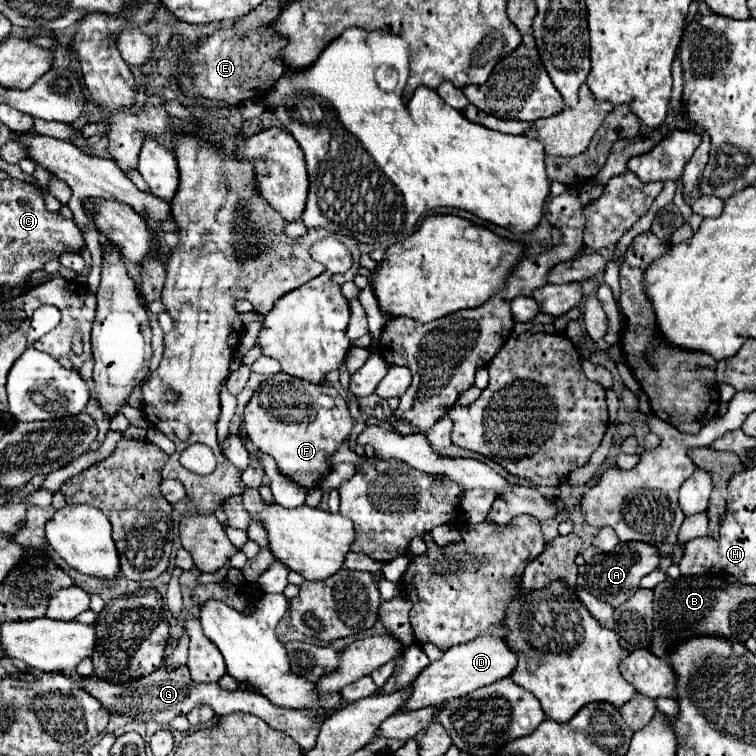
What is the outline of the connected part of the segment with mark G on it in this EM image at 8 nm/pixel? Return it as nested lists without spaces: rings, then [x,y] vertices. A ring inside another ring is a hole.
[[[162,664],[156,672],[152,672],[148,676],[142,676],[138,680],[132,680],[128,684],[114,684],[110,680],[98,678],[98,676],[76,676],[74,680],[88,694],[92,694],[96,700],[100,700],[100,704],[108,712],[112,712],[112,714],[124,714],[124,716],[130,716],[132,720],[158,722],[160,726],[168,726],[172,718],[176,718],[180,714],[188,714],[190,710],[202,706],[202,704],[208,704],[208,706],[212,706],[212,710],[216,714],[222,714],[222,716],[228,714],[228,712],[236,712],[236,710],[256,714],[266,724],[270,724],[272,728],[292,736],[302,746],[302,750],[312,748],[312,744],[316,742],[316,736],[318,736],[318,728],[320,728],[320,722],[316,722],[316,716],[312,720],[312,712],[308,712],[308,710],[278,708],[268,698],[264,698],[262,694],[252,694],[252,692],[246,692],[246,690],[228,692],[228,690],[222,690],[218,684],[196,684],[190,678],[188,666],[176,666],[176,668],[168,670],[166,664]]]

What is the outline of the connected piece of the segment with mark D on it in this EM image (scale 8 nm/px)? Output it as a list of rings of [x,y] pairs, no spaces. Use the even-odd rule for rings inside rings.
[[[478,636],[472,642],[452,646],[444,652],[444,660],[430,662],[424,672],[418,674],[418,678],[410,684],[410,698],[404,702],[400,712],[412,712],[426,706],[440,706],[446,700],[466,696],[468,692],[492,684],[500,678],[510,676],[510,672],[516,666],[516,654],[504,644],[504,638],[494,636]]]

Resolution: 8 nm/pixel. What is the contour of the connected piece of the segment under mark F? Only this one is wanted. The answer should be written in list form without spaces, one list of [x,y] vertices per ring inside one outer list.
[[[278,372],[274,376],[270,376],[268,380],[264,380],[258,390],[254,392],[252,400],[246,404],[246,432],[248,438],[252,440],[252,444],[262,452],[268,454],[276,460],[278,472],[286,478],[290,478],[292,482],[296,482],[298,486],[306,488],[306,490],[314,490],[320,488],[322,478],[330,472],[332,464],[328,462],[342,444],[348,442],[350,432],[354,428],[354,418],[348,410],[346,400],[328,384],[310,384],[302,378],[294,378],[288,376],[284,372]]]

